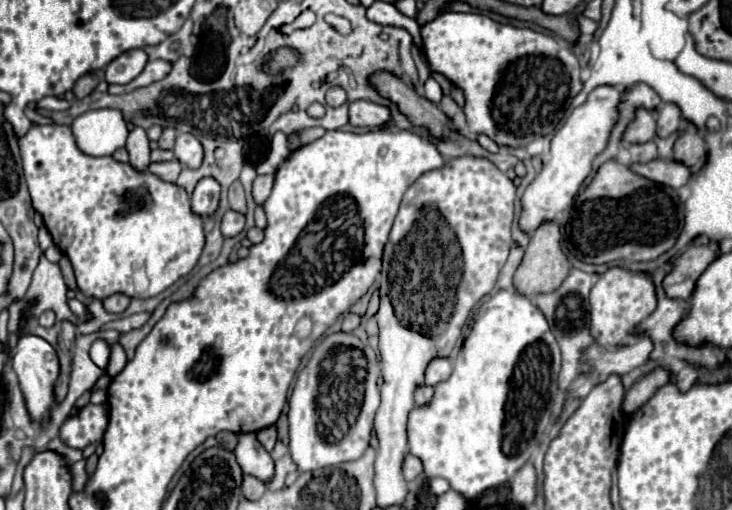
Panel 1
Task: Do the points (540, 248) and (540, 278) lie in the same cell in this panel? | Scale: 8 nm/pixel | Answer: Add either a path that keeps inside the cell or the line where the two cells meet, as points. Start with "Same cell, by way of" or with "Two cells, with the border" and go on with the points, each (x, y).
Same cell, by way of (539, 263)

